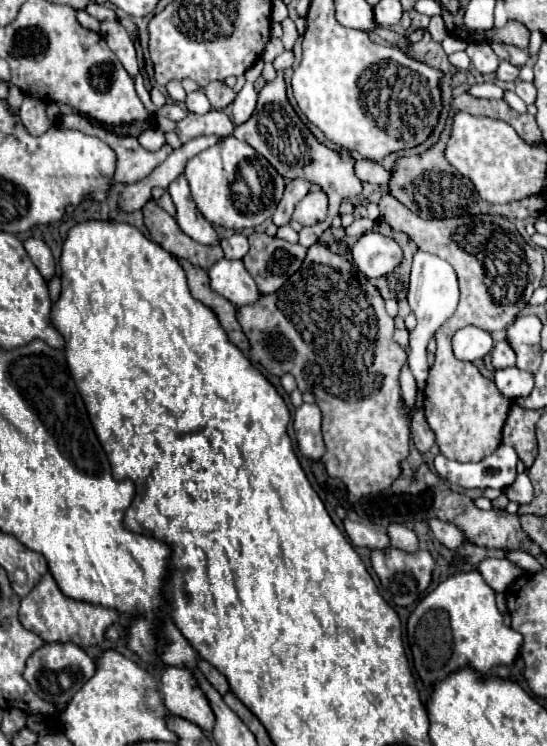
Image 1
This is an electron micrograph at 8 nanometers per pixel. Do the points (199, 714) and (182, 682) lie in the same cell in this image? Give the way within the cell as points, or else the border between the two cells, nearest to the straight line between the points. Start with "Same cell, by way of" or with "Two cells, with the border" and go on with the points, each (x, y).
Same cell, by way of (192, 707), (186, 693)

